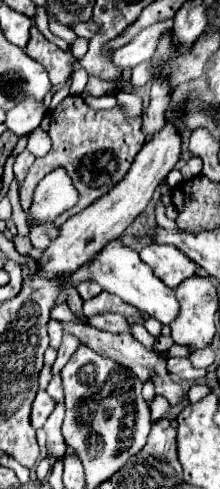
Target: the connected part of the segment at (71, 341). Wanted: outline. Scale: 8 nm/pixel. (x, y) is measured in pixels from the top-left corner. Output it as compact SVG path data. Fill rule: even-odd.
M64 334L62 346L60 346L60 350L58 350L58 358L56 358L54 366L52 366L52 372L54 372L54 374L60 374L60 372L62 372L64 364L66 364L66 362L70 360L70 356L72 356L72 354L78 350L78 346L80 346L80 342L78 342L74 336Z

